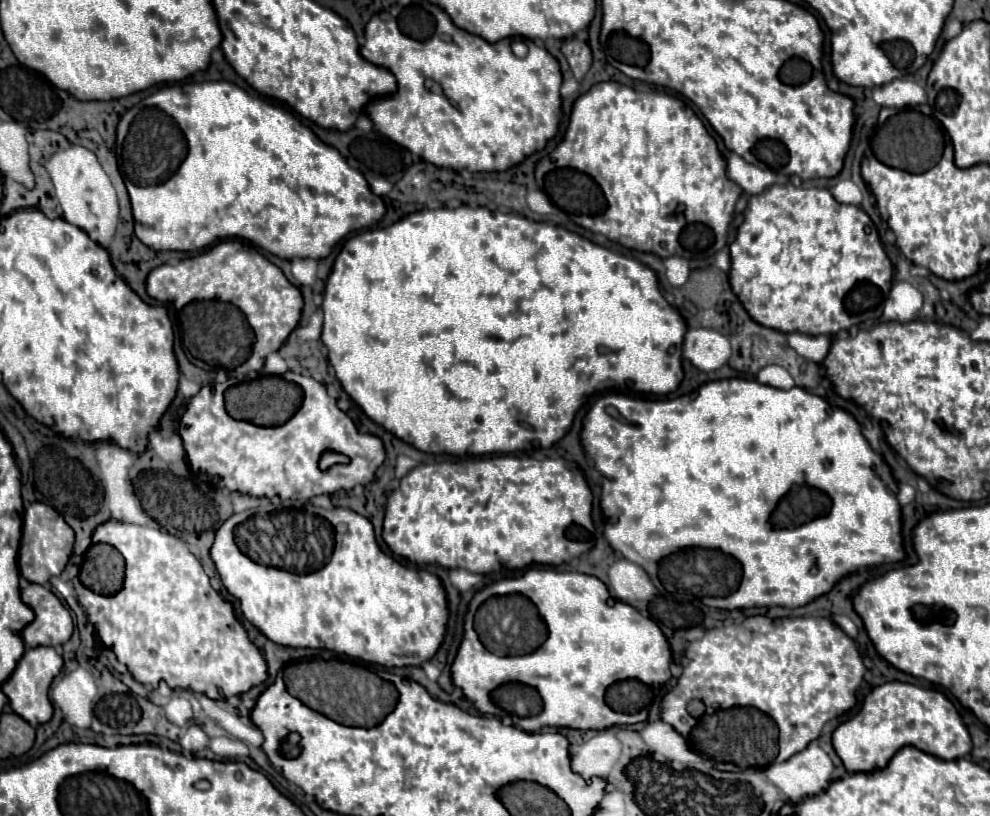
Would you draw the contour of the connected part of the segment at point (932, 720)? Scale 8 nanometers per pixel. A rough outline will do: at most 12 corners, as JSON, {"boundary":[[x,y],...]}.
{"boundary":[[873,687],[833,731],[851,773],[905,745],[951,761],[971,737],[941,691]]}

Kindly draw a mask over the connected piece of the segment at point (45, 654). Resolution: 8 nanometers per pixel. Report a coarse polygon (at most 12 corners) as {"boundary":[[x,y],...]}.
{"boundary":[[27,649],[3,683],[9,707],[33,727],[47,723],[47,697],[63,659]]}

